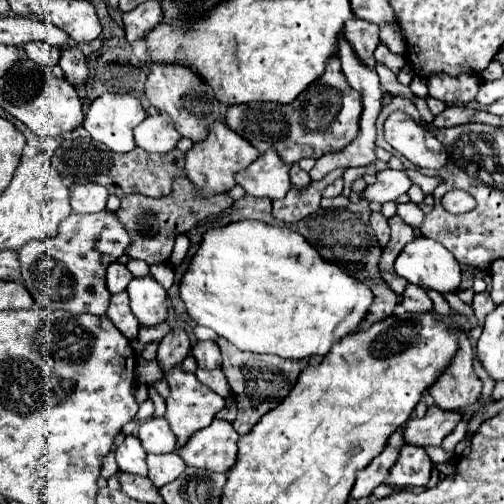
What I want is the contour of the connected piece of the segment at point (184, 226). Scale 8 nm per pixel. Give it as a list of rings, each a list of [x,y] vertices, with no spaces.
[[[178,178],[168,198],[144,198],[144,196],[124,198],[116,214],[132,234],[132,242],[128,246],[130,258],[140,258],[148,264],[168,262],[176,234],[184,234],[204,218],[216,214],[216,194],[200,196],[196,194],[196,186],[188,178]]]

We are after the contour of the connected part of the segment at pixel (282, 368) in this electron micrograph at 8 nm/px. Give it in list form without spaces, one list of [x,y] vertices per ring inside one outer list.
[[[218,338],[216,344],[222,350],[222,370],[228,378],[228,384],[232,386],[232,394],[238,404],[238,418],[234,420],[234,428],[240,434],[248,434],[266,412],[276,408],[288,396],[288,392],[296,384],[298,374],[302,372],[302,360],[286,360],[274,354],[242,352],[234,348],[226,338]]]

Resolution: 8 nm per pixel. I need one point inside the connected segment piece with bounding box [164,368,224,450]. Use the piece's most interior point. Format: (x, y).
(191, 405)

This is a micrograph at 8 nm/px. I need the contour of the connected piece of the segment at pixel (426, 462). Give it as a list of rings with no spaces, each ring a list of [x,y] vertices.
[[[402,446],[400,456],[396,464],[390,468],[390,476],[386,482],[398,488],[408,486],[408,484],[426,486],[430,480],[430,470],[432,470],[432,462],[428,454],[424,452],[424,448]]]

